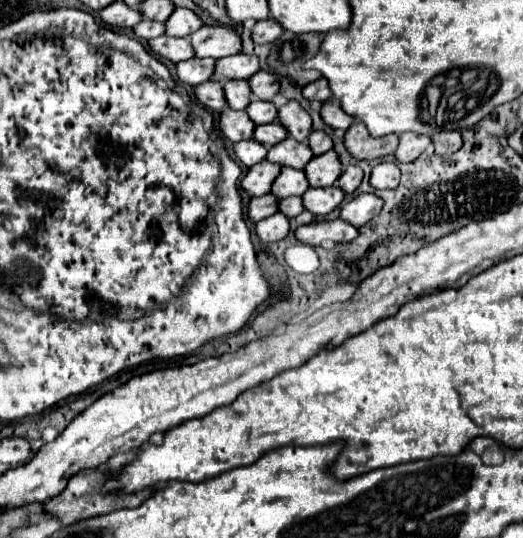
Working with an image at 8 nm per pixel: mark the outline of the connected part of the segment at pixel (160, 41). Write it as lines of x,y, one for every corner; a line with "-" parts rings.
163,35
163,37
151,39
149,47
151,47
153,53
157,53
161,57
167,57
173,63
179,63
179,61
195,57
195,51
191,47
191,39
189,37
169,37
169,35

